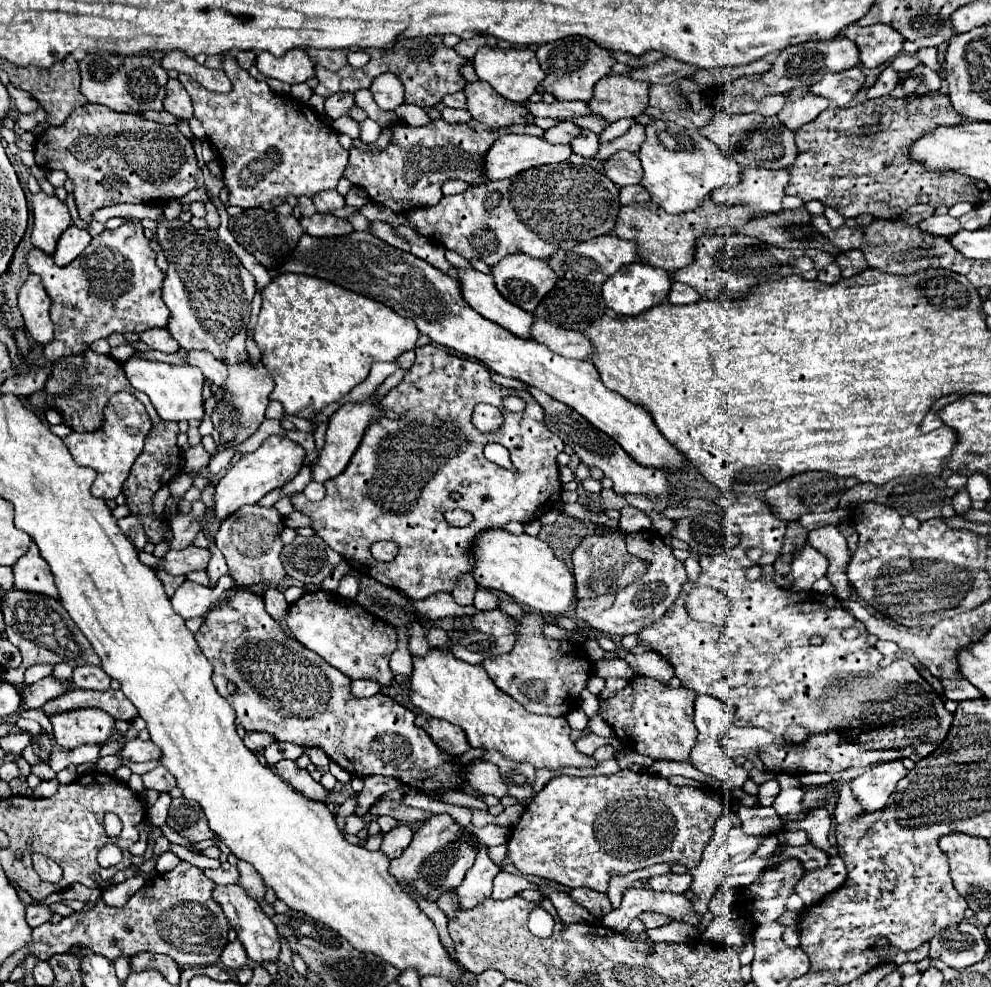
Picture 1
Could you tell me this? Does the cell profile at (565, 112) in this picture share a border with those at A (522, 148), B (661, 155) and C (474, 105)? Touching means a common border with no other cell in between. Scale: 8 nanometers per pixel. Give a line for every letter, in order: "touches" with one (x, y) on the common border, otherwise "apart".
A: apart
B: apart
C: touches (528, 109)

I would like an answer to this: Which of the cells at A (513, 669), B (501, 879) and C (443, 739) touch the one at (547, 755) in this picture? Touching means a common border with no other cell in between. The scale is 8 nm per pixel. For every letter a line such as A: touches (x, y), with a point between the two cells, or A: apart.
A: touches (515, 699)
B: apart
C: touches (456, 725)

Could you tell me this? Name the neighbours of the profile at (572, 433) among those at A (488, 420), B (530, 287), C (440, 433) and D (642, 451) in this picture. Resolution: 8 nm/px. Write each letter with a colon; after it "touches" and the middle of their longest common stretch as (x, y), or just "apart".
A: apart
B: apart
C: touches (543, 417)
D: touches (597, 428)

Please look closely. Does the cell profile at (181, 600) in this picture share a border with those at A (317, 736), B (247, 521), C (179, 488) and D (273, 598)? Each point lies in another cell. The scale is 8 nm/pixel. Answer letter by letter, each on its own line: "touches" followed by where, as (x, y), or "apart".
A: touches (219, 602)
B: touches (232, 579)
C: apart
D: apart

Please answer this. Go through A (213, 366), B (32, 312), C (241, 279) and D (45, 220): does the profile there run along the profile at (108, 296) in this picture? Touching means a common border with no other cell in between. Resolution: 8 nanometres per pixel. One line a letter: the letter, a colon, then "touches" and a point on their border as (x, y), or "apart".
A: apart
B: touches (49, 307)
C: touches (164, 302)
D: touches (42, 251)

